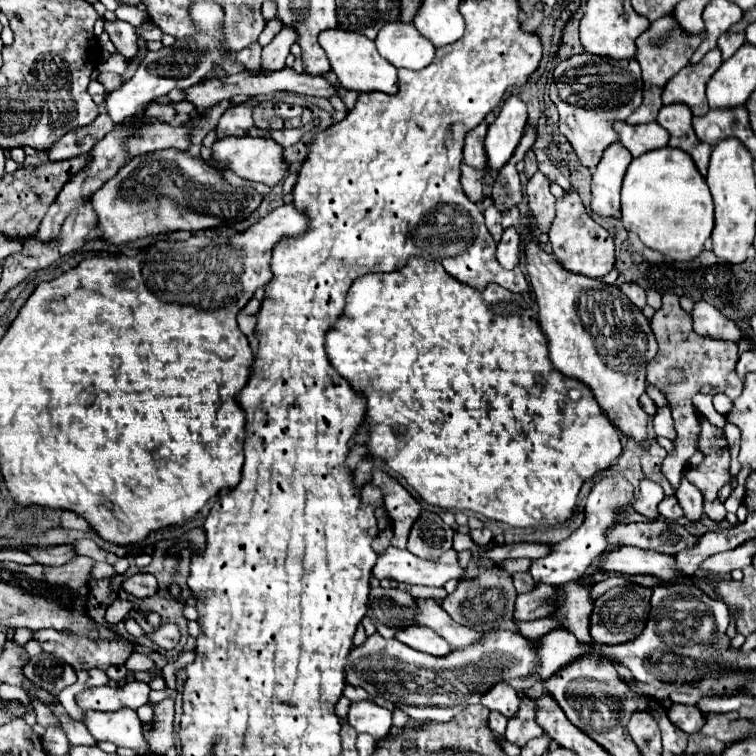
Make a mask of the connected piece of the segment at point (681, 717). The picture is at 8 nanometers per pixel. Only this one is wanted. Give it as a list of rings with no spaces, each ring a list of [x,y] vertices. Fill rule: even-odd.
[[[672,704],[668,708],[668,718],[674,726],[684,730],[686,734],[694,734],[704,726],[704,714],[696,706],[686,706],[686,704]]]

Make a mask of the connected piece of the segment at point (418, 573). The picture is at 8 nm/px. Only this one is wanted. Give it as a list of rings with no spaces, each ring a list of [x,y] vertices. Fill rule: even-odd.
[[[388,548],[386,554],[378,556],[372,574],[382,578],[392,578],[406,584],[424,584],[424,586],[444,586],[450,578],[462,578],[464,572],[458,566],[456,552],[448,550],[438,560],[420,560],[408,550]]]

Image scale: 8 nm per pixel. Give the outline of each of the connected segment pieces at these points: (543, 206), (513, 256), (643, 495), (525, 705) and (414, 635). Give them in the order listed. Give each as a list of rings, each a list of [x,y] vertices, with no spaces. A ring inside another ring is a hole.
[[[536,172],[526,184],[528,206],[534,214],[538,230],[542,230],[542,232],[548,232],[550,224],[554,222],[554,202],[556,202],[556,198],[550,194],[548,186],[550,186],[548,178],[540,172]]]
[[[514,226],[506,228],[502,240],[498,242],[496,258],[504,268],[514,268],[518,264],[518,250],[520,250],[520,236]]]
[[[642,478],[640,480],[640,494],[634,502],[634,510],[640,512],[642,516],[654,520],[658,516],[658,504],[662,502],[664,498],[664,490],[658,482],[654,480],[648,480],[648,478]]]
[[[520,696],[518,712],[512,718],[508,718],[508,726],[504,734],[506,740],[516,746],[524,746],[528,740],[542,736],[544,730],[536,722],[536,712],[538,712],[536,700],[530,696]]]
[[[408,626],[406,630],[400,630],[396,634],[396,640],[432,656],[446,656],[450,652],[448,642],[426,626]]]

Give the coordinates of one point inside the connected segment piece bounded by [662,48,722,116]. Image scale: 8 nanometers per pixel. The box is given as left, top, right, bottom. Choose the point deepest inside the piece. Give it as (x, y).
(688, 87)

